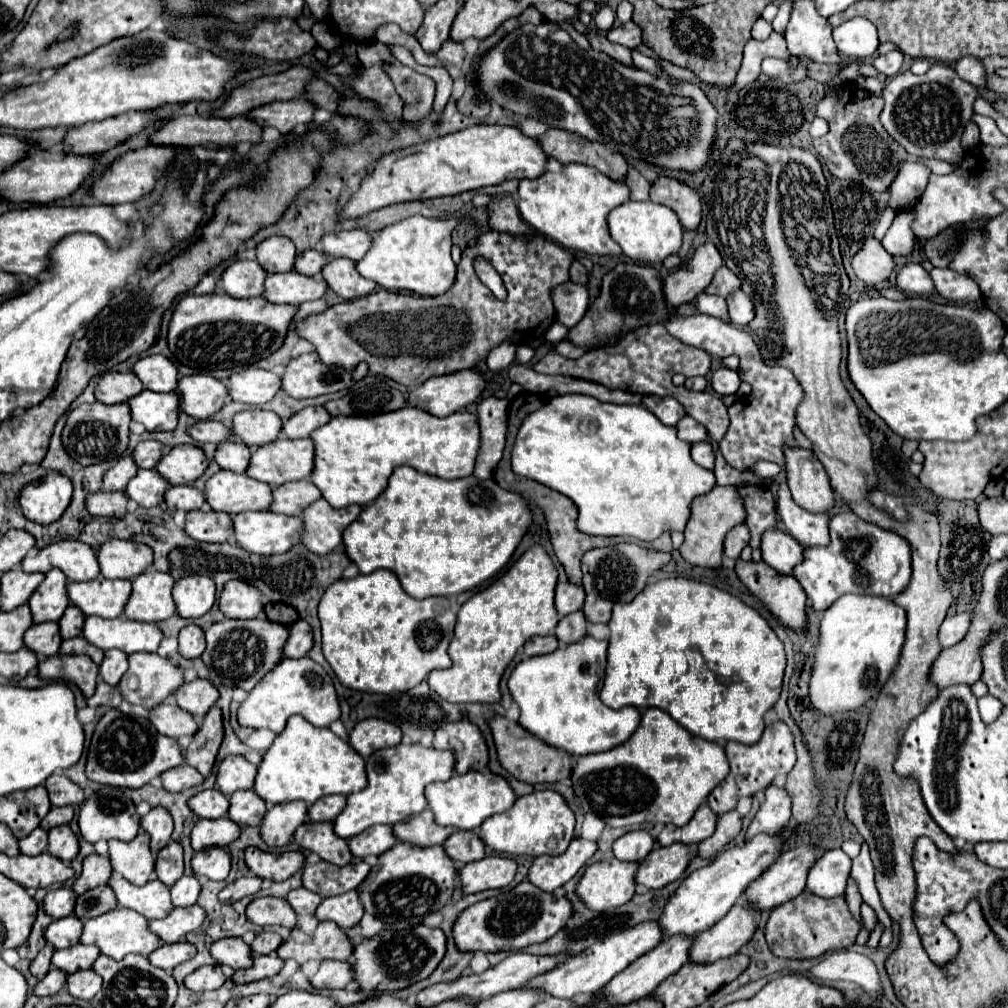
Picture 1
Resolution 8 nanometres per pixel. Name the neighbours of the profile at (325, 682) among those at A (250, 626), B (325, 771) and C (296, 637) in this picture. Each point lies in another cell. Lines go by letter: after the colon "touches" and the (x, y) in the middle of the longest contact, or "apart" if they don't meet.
A: touches (266, 673)
B: touches (304, 719)
C: touches (295, 658)

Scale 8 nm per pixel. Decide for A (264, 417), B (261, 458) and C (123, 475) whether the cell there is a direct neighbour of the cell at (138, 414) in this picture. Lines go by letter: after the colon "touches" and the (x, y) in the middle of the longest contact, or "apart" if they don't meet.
A: apart
B: apart
C: apart

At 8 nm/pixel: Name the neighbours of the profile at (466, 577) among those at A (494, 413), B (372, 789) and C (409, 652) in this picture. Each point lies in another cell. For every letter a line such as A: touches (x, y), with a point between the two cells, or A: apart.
A: touches (481, 478)
B: apart
C: touches (402, 586)

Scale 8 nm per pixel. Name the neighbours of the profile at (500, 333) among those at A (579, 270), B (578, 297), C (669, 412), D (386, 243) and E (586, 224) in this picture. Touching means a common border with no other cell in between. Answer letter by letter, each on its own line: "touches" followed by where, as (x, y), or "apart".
A: touches (569, 269)
B: touches (552, 300)
C: apart
D: touches (417, 294)
E: touches (554, 242)

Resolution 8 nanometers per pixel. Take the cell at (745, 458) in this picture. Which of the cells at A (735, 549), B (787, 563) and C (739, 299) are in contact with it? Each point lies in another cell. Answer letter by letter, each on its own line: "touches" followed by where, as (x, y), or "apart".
A: apart
B: apart
C: touches (737, 325)

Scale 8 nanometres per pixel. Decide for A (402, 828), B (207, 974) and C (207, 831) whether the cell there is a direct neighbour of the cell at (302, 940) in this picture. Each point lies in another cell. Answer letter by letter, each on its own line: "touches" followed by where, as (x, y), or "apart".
A: apart
B: apart
C: apart

